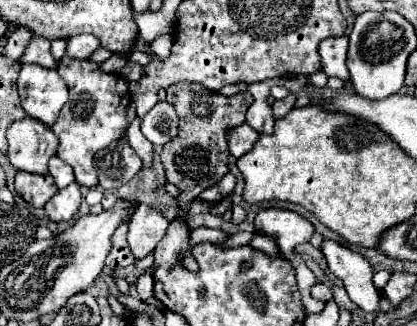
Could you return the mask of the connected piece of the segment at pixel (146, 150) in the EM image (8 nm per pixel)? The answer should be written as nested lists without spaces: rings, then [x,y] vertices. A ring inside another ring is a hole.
[[[129,129],[127,137],[129,137],[131,147],[141,155],[143,163],[145,165],[151,165],[151,161],[153,161],[153,145],[145,139],[145,135],[139,129]]]

